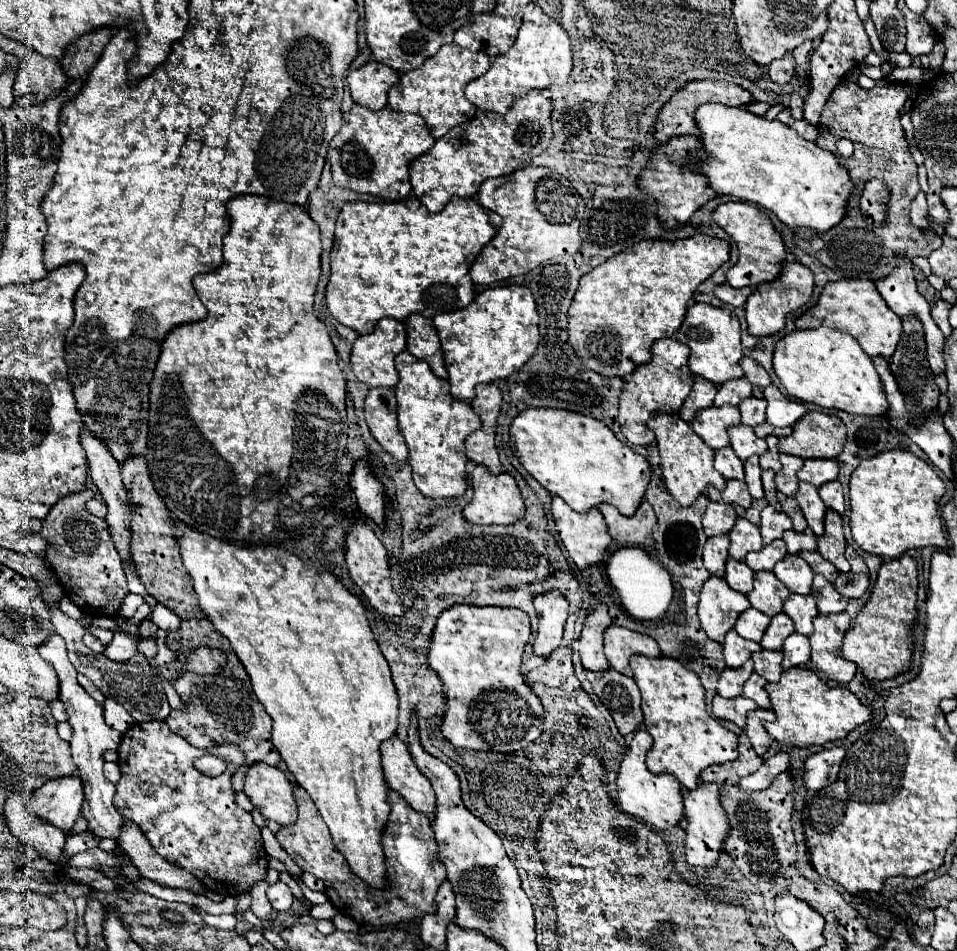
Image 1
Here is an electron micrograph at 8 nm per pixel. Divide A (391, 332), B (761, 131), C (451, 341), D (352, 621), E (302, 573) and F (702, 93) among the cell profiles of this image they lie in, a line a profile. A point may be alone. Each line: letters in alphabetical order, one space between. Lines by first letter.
A
B
C
D E
F

